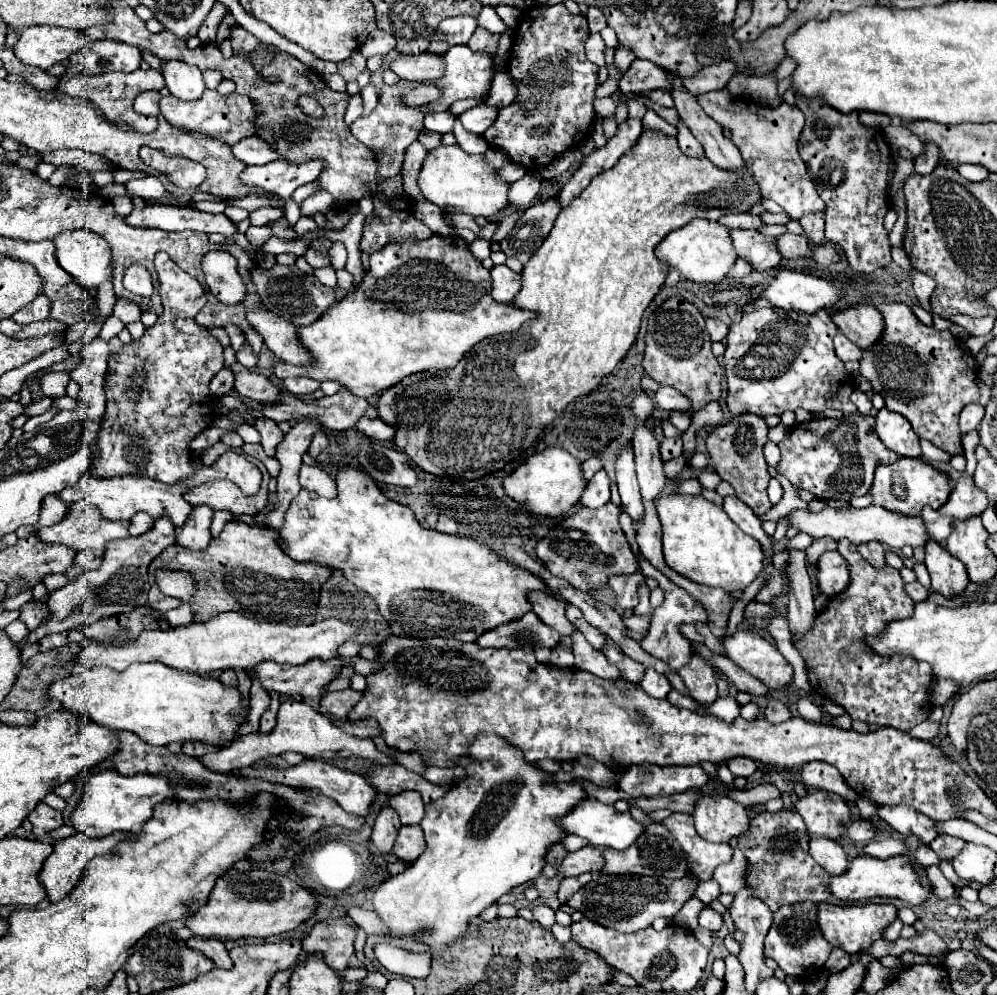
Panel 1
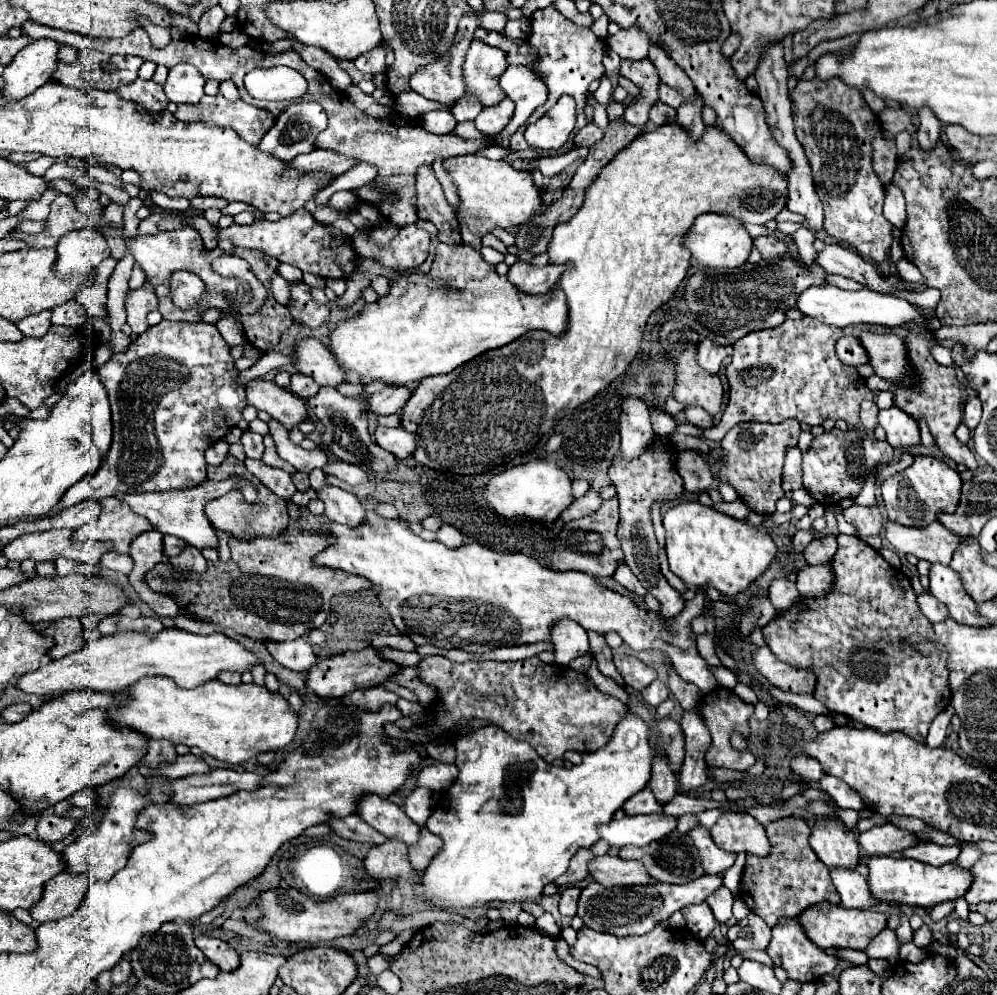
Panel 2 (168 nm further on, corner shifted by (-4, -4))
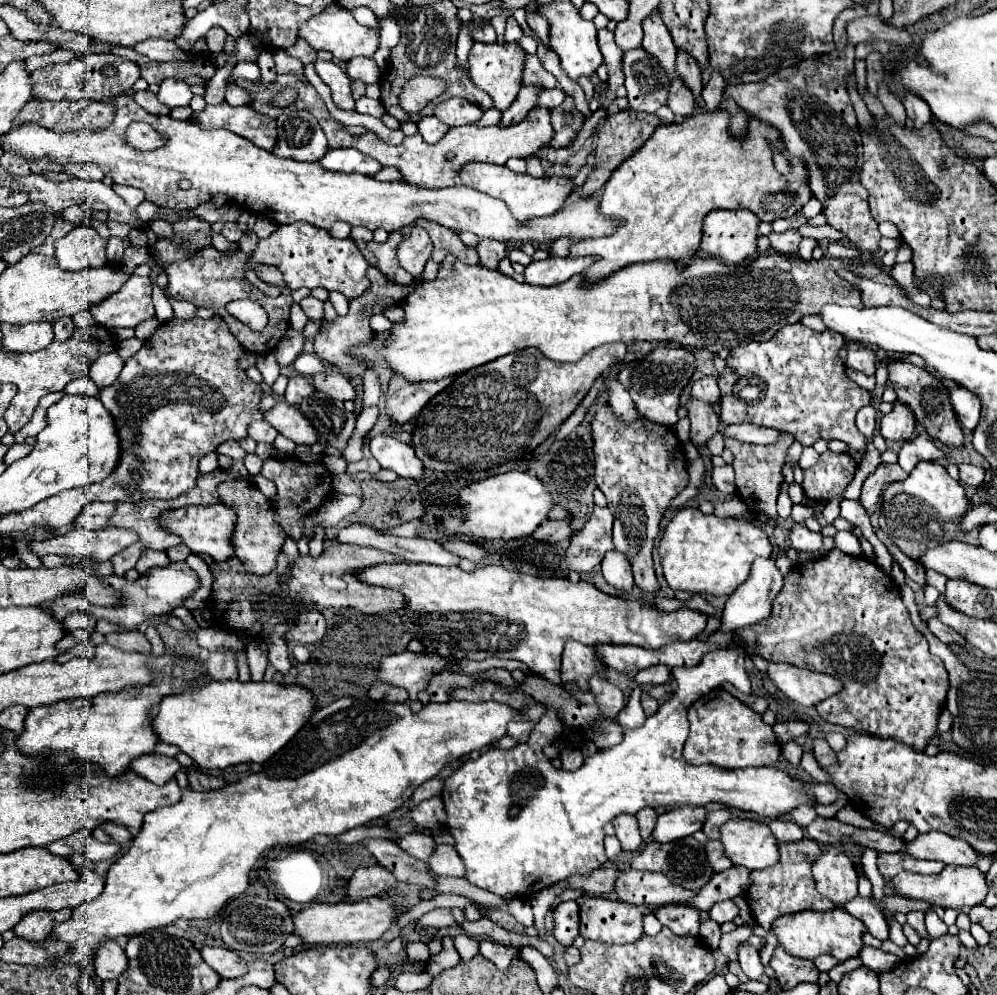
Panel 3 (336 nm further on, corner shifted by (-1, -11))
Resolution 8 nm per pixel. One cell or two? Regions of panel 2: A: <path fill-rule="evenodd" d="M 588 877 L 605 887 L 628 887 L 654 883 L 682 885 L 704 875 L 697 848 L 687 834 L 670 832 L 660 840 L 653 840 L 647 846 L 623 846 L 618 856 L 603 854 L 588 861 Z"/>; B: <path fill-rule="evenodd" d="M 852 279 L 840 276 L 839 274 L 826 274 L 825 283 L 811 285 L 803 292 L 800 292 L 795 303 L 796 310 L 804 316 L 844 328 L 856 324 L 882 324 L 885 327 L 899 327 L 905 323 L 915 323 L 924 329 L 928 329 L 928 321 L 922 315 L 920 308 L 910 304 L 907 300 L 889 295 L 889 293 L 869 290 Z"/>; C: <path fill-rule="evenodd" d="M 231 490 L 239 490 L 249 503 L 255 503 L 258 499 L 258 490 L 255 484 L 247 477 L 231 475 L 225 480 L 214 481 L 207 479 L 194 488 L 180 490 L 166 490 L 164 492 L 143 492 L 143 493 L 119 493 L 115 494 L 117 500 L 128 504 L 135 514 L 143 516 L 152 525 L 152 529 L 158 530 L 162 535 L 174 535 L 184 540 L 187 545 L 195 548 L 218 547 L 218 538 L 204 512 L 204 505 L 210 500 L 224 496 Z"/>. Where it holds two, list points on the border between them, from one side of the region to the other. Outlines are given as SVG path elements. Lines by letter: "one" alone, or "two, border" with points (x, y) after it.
A: two, border (617, 856), (623, 859), (637, 860), (655, 882)
B: two, border (824, 283), (851, 289), (865, 287)
C: one

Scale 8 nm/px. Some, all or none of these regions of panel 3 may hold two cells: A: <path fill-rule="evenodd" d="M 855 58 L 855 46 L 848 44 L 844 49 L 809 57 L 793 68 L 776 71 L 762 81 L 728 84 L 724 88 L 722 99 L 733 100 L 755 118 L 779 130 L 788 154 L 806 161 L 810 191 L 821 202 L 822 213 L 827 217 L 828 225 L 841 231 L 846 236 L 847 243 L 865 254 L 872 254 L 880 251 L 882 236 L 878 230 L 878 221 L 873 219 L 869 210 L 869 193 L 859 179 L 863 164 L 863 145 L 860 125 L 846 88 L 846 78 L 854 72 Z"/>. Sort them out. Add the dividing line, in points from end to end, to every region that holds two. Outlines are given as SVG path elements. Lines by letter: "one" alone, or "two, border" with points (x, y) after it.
A: one

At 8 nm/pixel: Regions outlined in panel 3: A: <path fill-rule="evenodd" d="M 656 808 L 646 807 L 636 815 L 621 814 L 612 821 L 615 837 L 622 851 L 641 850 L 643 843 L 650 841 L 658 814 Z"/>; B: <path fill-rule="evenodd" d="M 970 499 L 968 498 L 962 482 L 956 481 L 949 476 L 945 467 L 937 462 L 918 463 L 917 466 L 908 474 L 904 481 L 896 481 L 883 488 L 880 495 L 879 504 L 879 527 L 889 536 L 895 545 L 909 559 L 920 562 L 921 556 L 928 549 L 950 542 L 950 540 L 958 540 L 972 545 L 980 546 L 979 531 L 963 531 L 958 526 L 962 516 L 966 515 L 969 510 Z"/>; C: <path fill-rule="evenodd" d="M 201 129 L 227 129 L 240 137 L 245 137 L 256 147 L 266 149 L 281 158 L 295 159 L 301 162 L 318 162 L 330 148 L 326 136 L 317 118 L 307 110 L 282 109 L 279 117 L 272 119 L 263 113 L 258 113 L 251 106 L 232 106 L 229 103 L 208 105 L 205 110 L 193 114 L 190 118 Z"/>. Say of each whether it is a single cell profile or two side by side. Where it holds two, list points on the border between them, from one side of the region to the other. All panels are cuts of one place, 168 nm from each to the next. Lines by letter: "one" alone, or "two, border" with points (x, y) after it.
A: two, border (636, 815), (640, 839), (643, 842)
B: one
C: two, border (276, 120), (277, 137), (272, 152)

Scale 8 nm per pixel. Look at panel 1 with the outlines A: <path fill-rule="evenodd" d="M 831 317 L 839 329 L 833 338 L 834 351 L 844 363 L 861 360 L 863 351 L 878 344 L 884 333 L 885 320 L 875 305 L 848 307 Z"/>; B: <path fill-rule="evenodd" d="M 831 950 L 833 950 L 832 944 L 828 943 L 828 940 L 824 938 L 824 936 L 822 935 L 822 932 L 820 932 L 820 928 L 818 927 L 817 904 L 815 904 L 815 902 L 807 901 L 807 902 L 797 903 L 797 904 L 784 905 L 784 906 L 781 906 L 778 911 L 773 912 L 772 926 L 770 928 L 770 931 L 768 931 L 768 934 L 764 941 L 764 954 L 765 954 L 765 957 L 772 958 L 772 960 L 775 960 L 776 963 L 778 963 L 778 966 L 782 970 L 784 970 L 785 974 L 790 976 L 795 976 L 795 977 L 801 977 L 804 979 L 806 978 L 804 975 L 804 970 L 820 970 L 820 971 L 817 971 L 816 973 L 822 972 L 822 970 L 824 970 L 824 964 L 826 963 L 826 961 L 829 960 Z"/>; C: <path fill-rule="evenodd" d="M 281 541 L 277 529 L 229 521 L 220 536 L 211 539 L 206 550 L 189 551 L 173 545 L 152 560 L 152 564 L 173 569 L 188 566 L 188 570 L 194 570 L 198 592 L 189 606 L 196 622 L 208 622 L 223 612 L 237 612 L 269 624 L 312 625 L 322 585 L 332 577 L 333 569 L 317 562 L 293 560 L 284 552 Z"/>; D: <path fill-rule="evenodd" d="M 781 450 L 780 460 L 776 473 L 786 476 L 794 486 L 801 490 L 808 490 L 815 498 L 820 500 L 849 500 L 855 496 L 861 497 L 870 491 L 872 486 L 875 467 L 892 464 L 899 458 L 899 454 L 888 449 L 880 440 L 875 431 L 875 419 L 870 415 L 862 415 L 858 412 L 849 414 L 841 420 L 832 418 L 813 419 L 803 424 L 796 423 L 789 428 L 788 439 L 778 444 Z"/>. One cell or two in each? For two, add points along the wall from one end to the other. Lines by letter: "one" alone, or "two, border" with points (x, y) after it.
A: two, border (838, 331), (841, 331), (862, 351)
B: one
C: one
D: one

